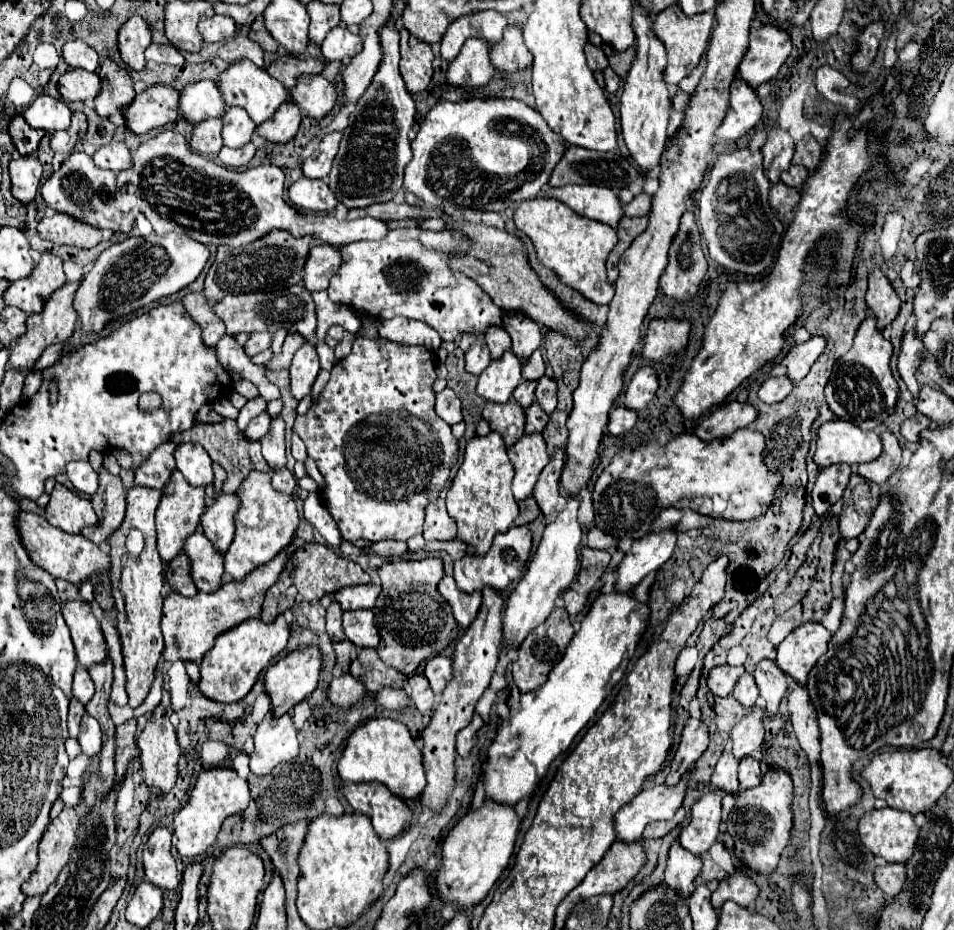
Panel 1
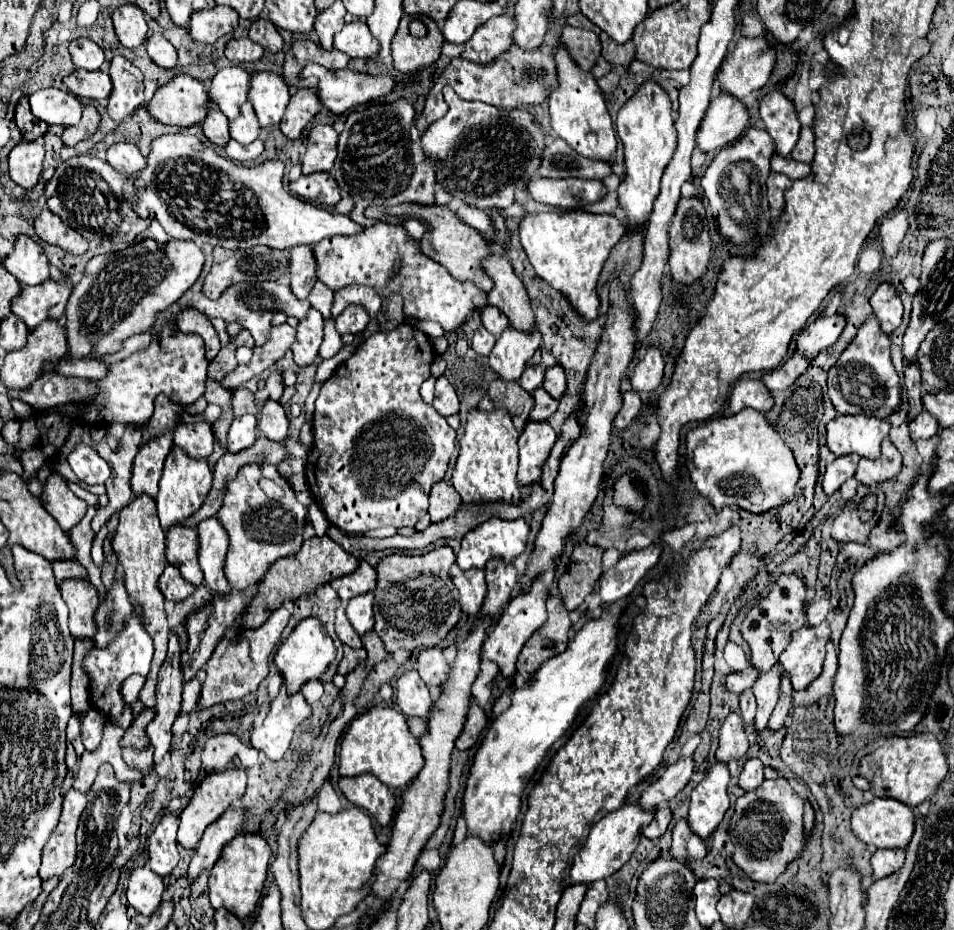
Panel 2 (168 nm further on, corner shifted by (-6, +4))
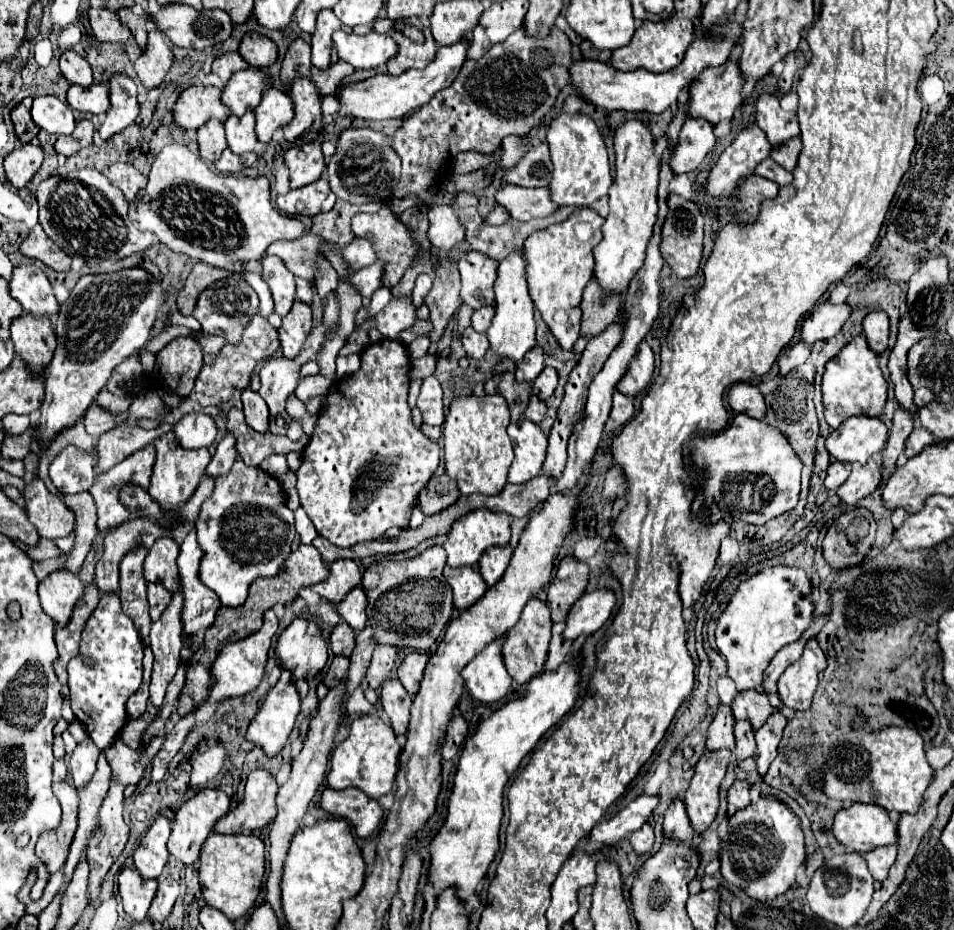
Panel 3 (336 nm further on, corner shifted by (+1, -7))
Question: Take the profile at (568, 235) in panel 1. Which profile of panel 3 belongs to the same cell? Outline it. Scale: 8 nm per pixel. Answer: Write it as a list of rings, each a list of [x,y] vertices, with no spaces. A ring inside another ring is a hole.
[[[578,209],[564,223],[550,225],[542,231],[532,233],[524,241],[524,261],[526,261],[526,281],[530,289],[530,297],[534,305],[540,309],[542,319],[550,327],[552,335],[560,343],[562,349],[570,351],[580,337],[580,299],[582,291],[592,279],[594,273],[594,253],[592,249],[602,241],[602,225],[604,219],[594,209]],[[588,221],[592,227],[592,237],[588,241],[580,241],[576,237],[576,223]]]

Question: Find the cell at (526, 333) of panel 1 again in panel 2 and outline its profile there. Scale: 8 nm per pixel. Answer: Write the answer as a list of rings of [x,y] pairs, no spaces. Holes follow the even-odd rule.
[[[495,252],[481,262],[483,272],[493,280],[493,288],[487,292],[487,302],[497,306],[503,314],[507,312],[509,322],[523,332],[529,332],[535,326],[535,314],[529,304],[529,296],[515,276],[511,262],[505,254]]]

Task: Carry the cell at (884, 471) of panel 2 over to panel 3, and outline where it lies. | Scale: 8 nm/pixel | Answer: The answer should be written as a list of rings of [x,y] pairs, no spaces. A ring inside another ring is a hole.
[[[870,459],[866,465],[854,463],[850,477],[838,487],[838,495],[844,503],[856,505],[860,499],[872,495],[882,481],[882,465]]]

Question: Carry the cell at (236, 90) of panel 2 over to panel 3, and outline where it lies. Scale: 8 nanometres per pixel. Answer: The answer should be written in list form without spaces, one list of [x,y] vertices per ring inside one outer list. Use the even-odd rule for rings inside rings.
[[[244,69],[230,77],[222,89],[222,103],[230,109],[232,115],[242,117],[246,111],[252,111],[260,103],[264,87],[270,87],[272,79],[260,69]]]

